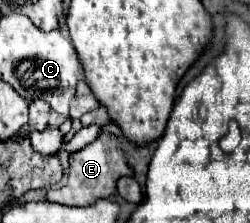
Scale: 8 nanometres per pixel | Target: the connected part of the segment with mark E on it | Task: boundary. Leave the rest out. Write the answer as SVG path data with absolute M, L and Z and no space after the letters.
M101 131L94 142L72 153L69 167L68 184L56 192L48 192L50 202L64 206L90 206L98 198L112 198L116 194L116 180L120 176L132 176L118 139L106 131Z

